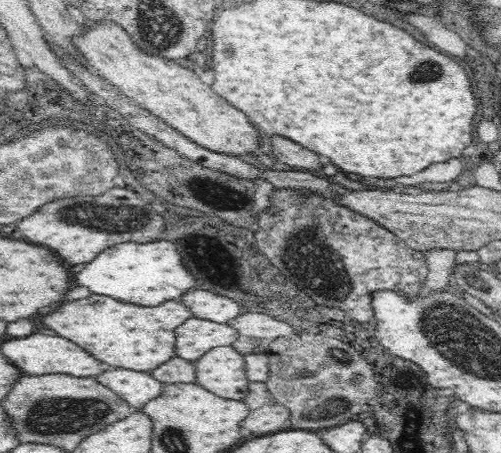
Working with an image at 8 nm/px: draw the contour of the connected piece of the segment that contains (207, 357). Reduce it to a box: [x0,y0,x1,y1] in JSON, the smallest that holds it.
[192,346,249,401]

